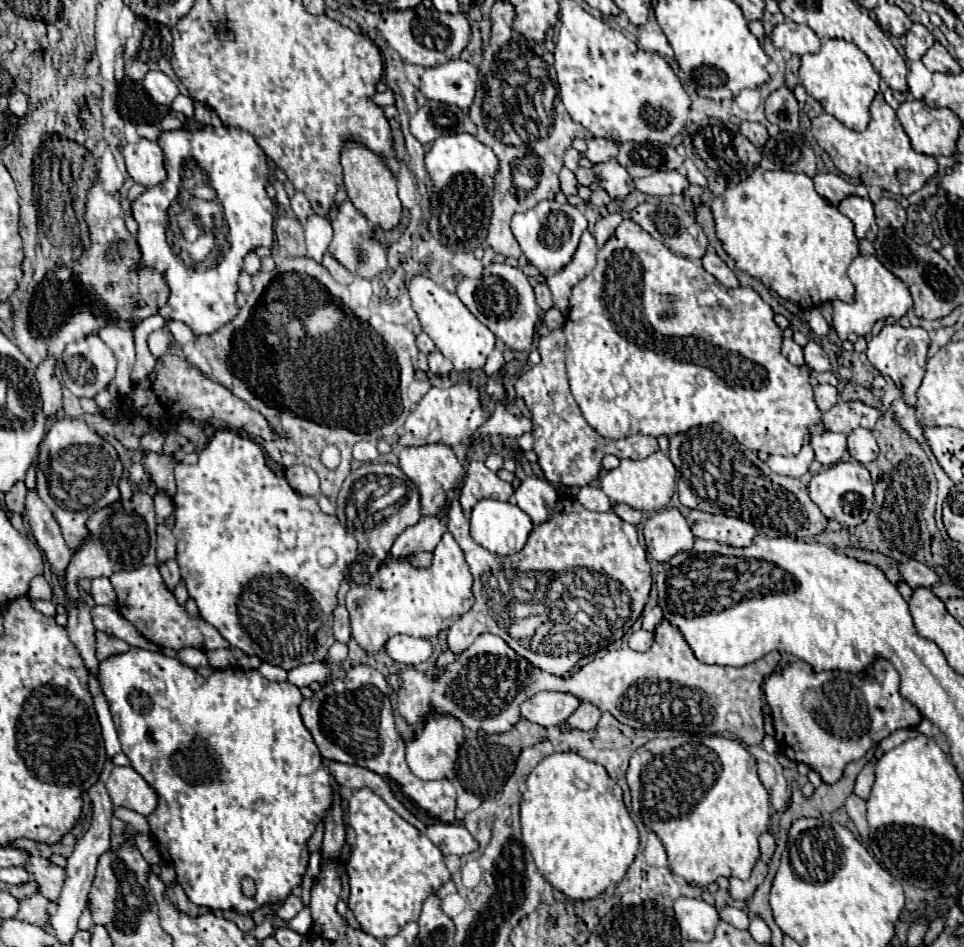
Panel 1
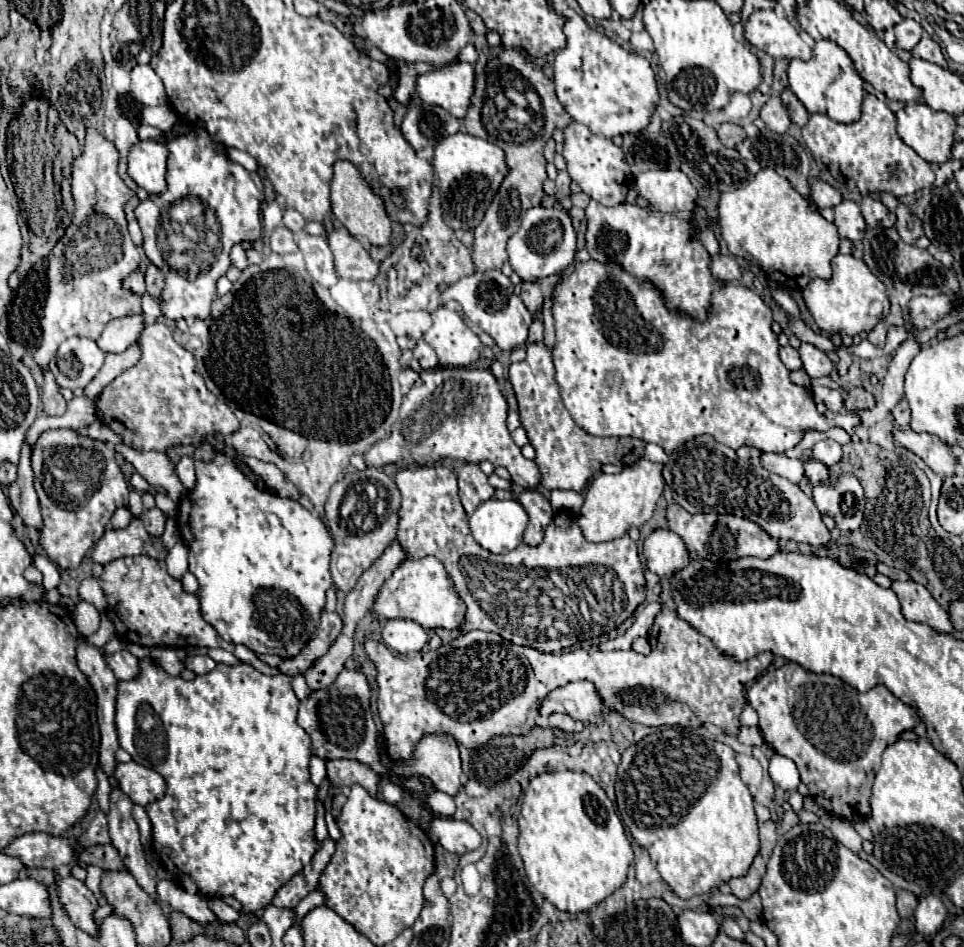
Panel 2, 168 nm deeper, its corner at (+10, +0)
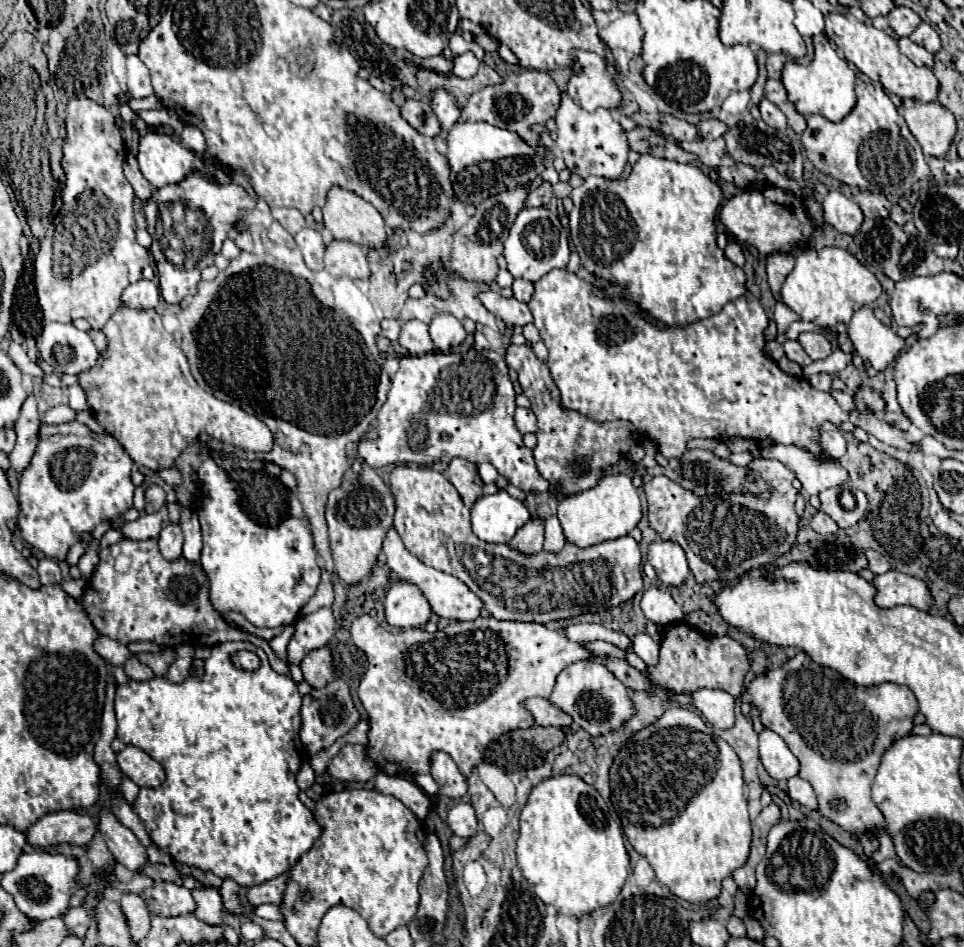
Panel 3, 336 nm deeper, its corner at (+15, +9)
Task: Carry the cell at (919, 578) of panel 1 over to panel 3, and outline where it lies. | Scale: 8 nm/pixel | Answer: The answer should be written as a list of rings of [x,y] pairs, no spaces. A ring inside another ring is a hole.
[[[866,550],[864,554],[866,554],[866,558],[868,558],[868,570],[870,570],[872,574],[884,574],[884,572],[890,570],[888,560],[886,560],[880,552],[876,552],[876,550]]]

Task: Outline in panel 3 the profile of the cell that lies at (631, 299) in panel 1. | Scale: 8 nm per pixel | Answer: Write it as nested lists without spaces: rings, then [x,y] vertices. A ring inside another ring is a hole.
[[[552,270],[550,274],[546,274],[540,282],[534,284],[536,286],[536,292],[532,296],[532,300],[528,302],[528,308],[532,310],[532,316],[534,316],[534,326],[538,328],[540,332],[540,338],[542,342],[546,344],[548,348],[548,368],[550,368],[550,374],[556,382],[556,386],[560,388],[560,394],[562,394],[562,404],[566,408],[572,408],[572,410],[578,410],[590,418],[594,418],[596,422],[608,422],[608,420],[628,420],[632,422],[640,434],[644,434],[646,438],[654,440],[658,450],[662,452],[664,458],[680,458],[684,452],[686,452],[686,440],[690,438],[714,438],[714,440],[728,440],[728,438],[748,438],[748,440],[772,440],[776,444],[790,444],[790,446],[798,446],[798,448],[804,448],[804,450],[810,450],[812,454],[820,456],[820,458],[832,458],[830,454],[824,454],[824,448],[820,446],[820,426],[830,420],[834,424],[842,424],[846,420],[852,420],[856,422],[856,426],[862,426],[868,434],[876,436],[876,438],[882,438],[882,442],[890,444],[890,446],[896,446],[896,448],[902,448],[902,450],[914,450],[914,446],[904,438],[904,432],[894,428],[894,426],[888,426],[884,420],[878,420],[872,412],[862,412],[862,416],[858,416],[858,412],[844,412],[836,400],[830,396],[830,392],[820,392],[820,390],[814,390],[810,386],[810,382],[806,378],[794,378],[794,376],[788,376],[784,374],[778,364],[764,354],[764,330],[768,326],[768,316],[762,308],[762,304],[758,302],[758,298],[754,298],[750,292],[746,292],[744,296],[740,296],[738,300],[734,300],[734,304],[726,304],[718,314],[706,318],[706,320],[700,320],[692,326],[686,326],[686,328],[680,328],[680,326],[668,326],[666,330],[658,330],[654,328],[648,320],[644,320],[642,316],[638,316],[638,306],[630,300],[626,300],[624,292],[620,286],[610,286],[606,288],[606,292],[600,292],[598,288],[594,288],[592,284],[588,284],[586,280],[580,280],[576,274],[568,272],[568,270]]]

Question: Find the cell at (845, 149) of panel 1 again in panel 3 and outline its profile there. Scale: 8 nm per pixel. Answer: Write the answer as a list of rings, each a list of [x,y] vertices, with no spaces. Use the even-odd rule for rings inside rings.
[[[860,78],[856,80],[858,102],[854,110],[838,124],[828,122],[820,114],[806,118],[808,128],[802,134],[802,144],[808,160],[822,174],[828,174],[844,184],[882,192],[886,196],[894,194],[894,188],[908,190],[914,182],[930,174],[926,156],[920,150],[920,144],[908,130],[908,124],[898,114],[896,106],[882,88],[866,84]]]

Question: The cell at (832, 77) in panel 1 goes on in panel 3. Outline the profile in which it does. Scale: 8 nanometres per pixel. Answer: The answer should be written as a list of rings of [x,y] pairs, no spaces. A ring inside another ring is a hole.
[[[824,34],[814,36],[814,58],[808,66],[798,62],[786,62],[782,70],[782,84],[788,92],[788,100],[802,116],[820,114],[830,122],[840,122],[850,114],[856,106],[856,92],[854,92],[854,72],[850,70],[848,62],[836,54]]]

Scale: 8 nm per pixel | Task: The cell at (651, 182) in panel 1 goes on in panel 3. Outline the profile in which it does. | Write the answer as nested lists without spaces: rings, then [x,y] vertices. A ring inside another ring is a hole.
[[[642,154],[640,160],[632,166],[632,172],[628,178],[618,178],[618,180],[608,180],[608,178],[598,178],[598,176],[588,176],[584,180],[582,186],[572,190],[572,202],[574,208],[570,212],[570,238],[574,244],[574,250],[580,256],[582,266],[592,272],[596,278],[602,278],[604,282],[610,284],[618,284],[626,298],[636,302],[644,312],[648,312],[650,316],[662,320],[668,326],[690,326],[692,322],[704,320],[712,314],[718,314],[728,302],[740,298],[746,292],[746,274],[740,266],[728,262],[728,258],[724,258],[724,250],[720,250],[716,246],[716,210],[720,206],[720,202],[724,200],[722,188],[712,182],[698,166],[690,166],[690,164],[680,164],[680,162],[670,162],[664,158],[656,158],[652,154]]]

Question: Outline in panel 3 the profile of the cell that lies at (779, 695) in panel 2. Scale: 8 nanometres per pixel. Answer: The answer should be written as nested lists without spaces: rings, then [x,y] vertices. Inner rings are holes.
[[[798,652],[786,664],[756,676],[748,686],[748,694],[760,710],[762,724],[782,736],[800,760],[798,776],[812,784],[822,816],[850,832],[852,838],[886,830],[884,814],[872,802],[870,788],[884,750],[892,742],[908,736],[914,728],[918,702],[908,686],[856,686],[836,670],[820,666],[808,654]],[[834,798],[846,800],[846,810],[834,810]]]

